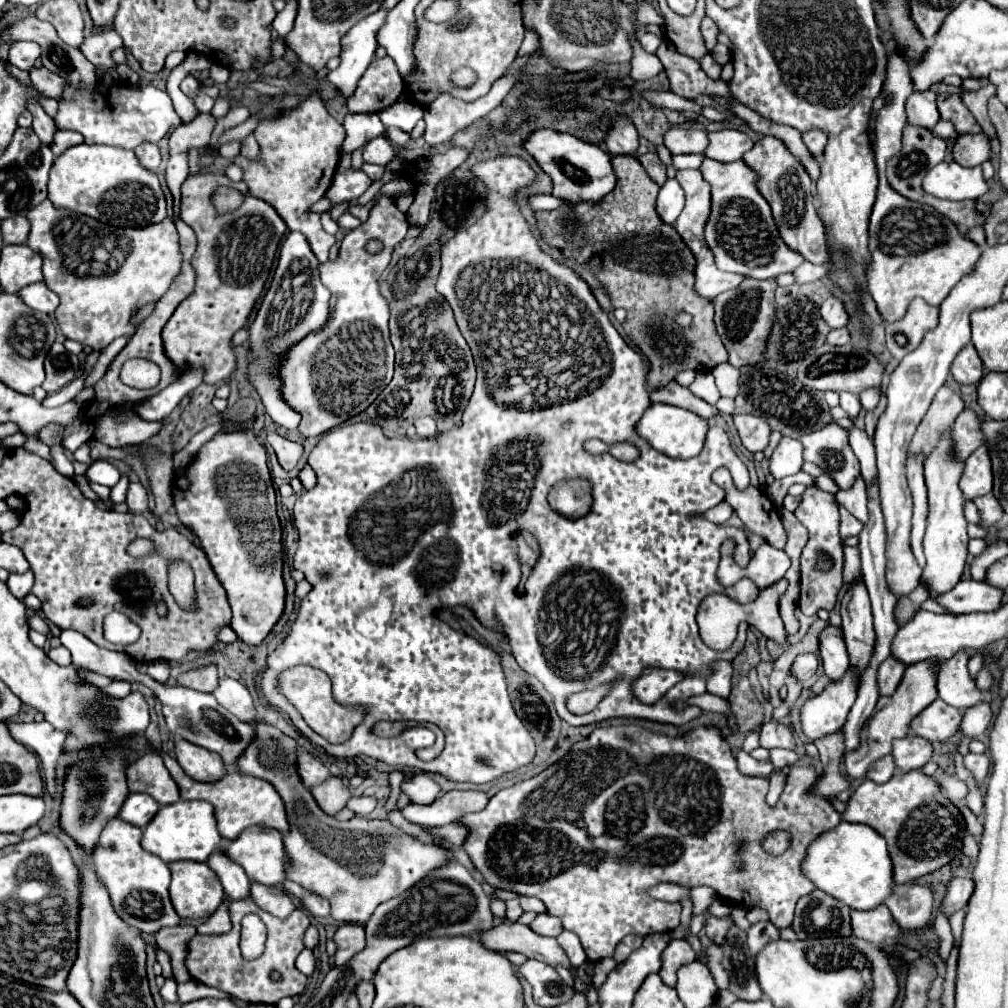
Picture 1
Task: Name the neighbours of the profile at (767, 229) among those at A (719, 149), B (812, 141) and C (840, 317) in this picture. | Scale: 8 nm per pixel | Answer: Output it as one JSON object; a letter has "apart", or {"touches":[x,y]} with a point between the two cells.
{"A":{"touches":[721,161]},"B":"apart","C":"apart"}

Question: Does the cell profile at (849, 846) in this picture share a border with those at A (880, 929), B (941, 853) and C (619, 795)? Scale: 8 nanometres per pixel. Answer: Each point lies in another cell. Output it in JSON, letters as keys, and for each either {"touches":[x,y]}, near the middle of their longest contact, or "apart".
{"A":{"touches":[868,909]},"B":{"touches":[882,837]},"C":{"touches":[806,854]}}

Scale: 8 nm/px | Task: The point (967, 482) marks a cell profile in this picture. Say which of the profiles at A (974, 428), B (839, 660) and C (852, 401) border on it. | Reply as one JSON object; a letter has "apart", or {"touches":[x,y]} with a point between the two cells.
{"A":{"touches":[973,451]},"B":"apart","C":"apart"}

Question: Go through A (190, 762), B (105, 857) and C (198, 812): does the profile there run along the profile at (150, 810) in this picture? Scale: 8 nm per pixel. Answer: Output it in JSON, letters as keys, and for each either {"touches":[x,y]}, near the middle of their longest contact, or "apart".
{"A":"apart","B":{"touches":[129,823]},"C":{"touches":[152,818]}}

